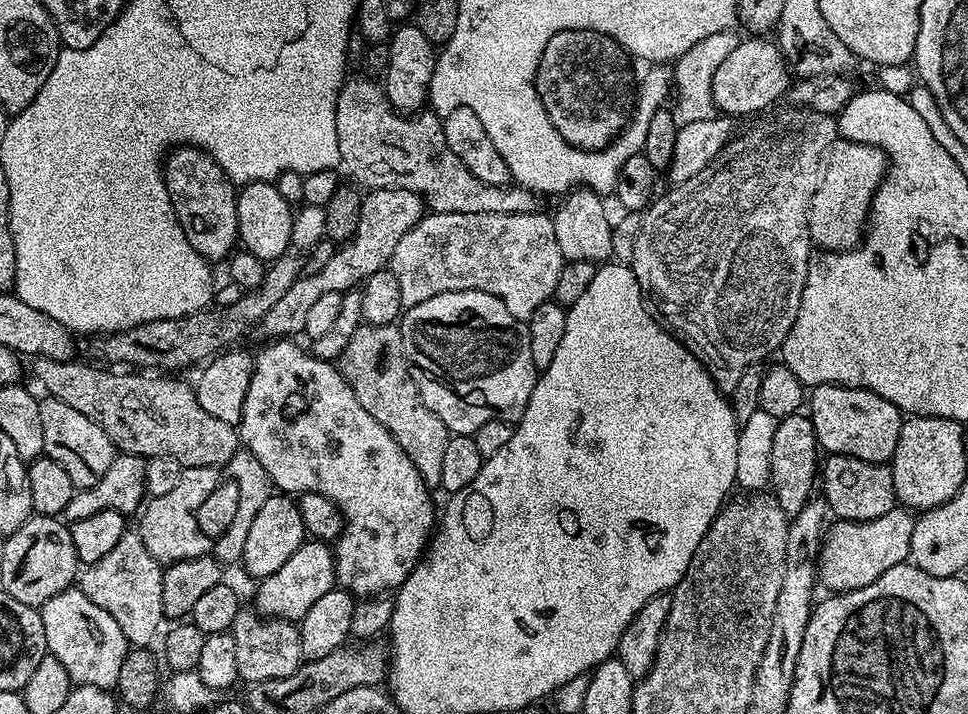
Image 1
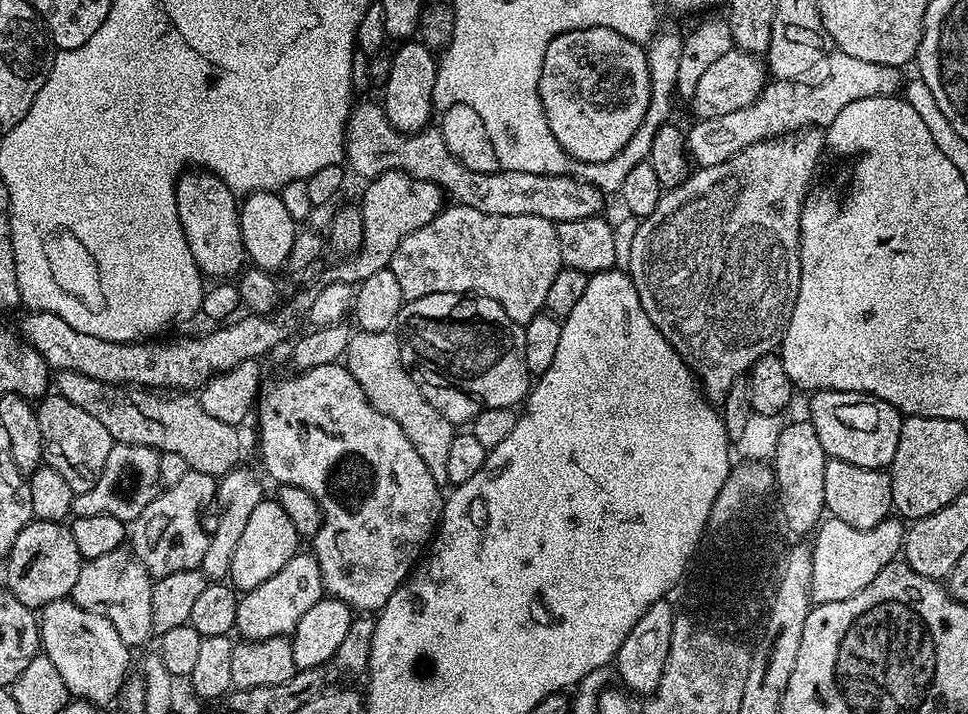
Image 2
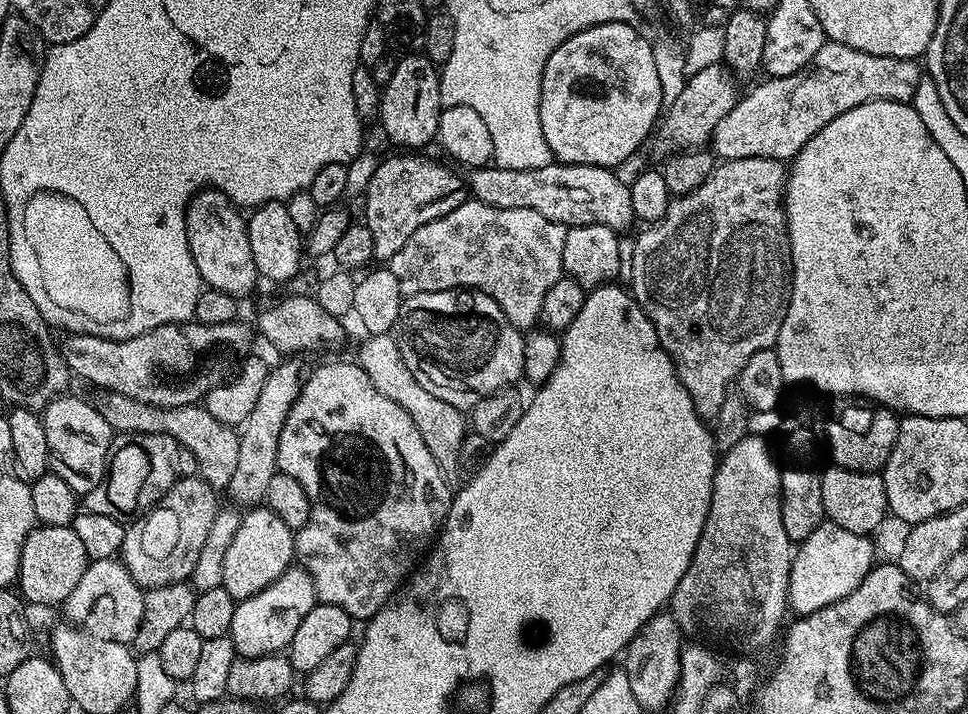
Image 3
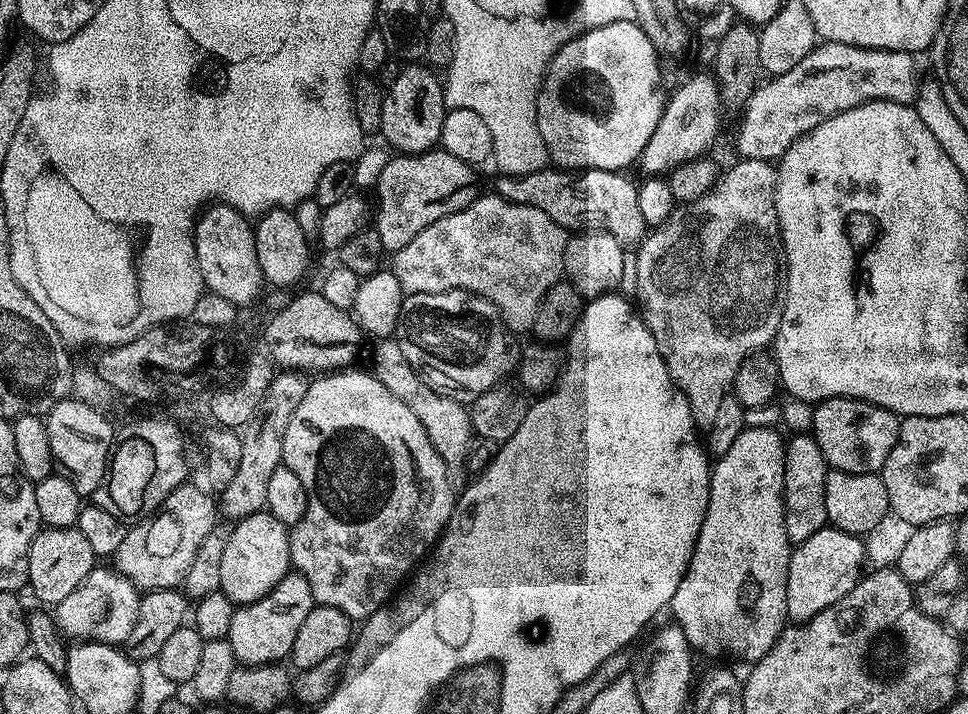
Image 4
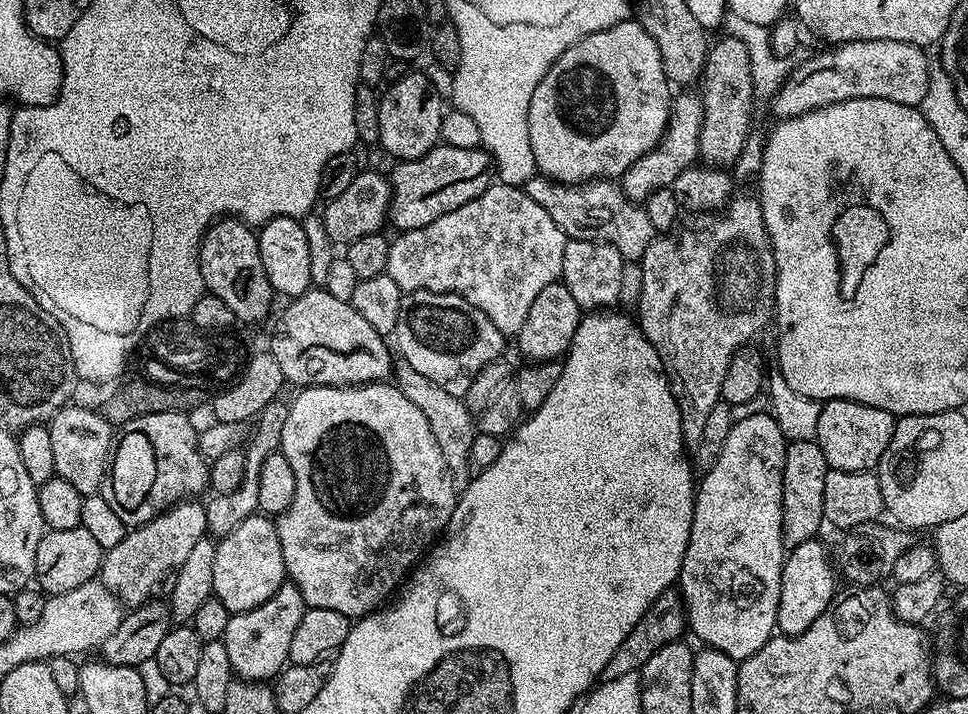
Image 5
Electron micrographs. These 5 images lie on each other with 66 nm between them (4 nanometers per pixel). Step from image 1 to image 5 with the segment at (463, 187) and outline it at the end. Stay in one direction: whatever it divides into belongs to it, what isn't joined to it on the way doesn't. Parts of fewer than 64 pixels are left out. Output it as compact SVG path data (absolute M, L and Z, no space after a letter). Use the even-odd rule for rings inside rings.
M535 175L522 185L524 192L558 226L569 240L601 240L603 244L614 246L625 261L639 262L643 260L646 250L654 239L650 226L650 218L646 218L646 210L636 202L628 200L620 189L619 183L608 178L597 178L583 184L559 184L557 180Z

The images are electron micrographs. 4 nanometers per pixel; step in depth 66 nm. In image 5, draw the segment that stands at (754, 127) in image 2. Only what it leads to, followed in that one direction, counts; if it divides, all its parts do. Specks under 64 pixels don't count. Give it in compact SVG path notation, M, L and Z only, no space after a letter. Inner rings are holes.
M851 40L849 44L838 44L809 58L805 64L789 71L788 79L770 101L772 112L780 120L804 116L819 108L854 98L886 98L890 102L902 102L915 108L926 98L926 86L930 86L930 61L923 47L910 42L893 40Z

